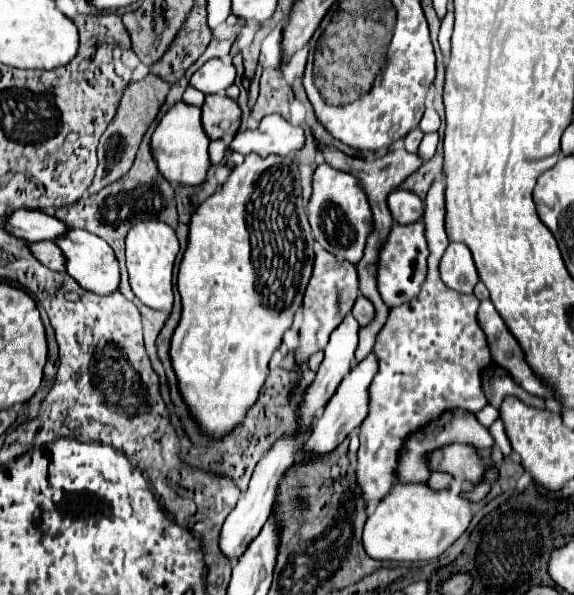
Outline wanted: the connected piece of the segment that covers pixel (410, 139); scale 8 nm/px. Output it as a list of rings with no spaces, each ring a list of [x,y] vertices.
[[[414,127],[414,129],[404,137],[406,149],[408,149],[410,153],[416,153],[416,151],[418,151],[418,145],[420,145],[420,141],[422,141],[422,137],[424,137],[424,133],[422,133],[418,127]]]

